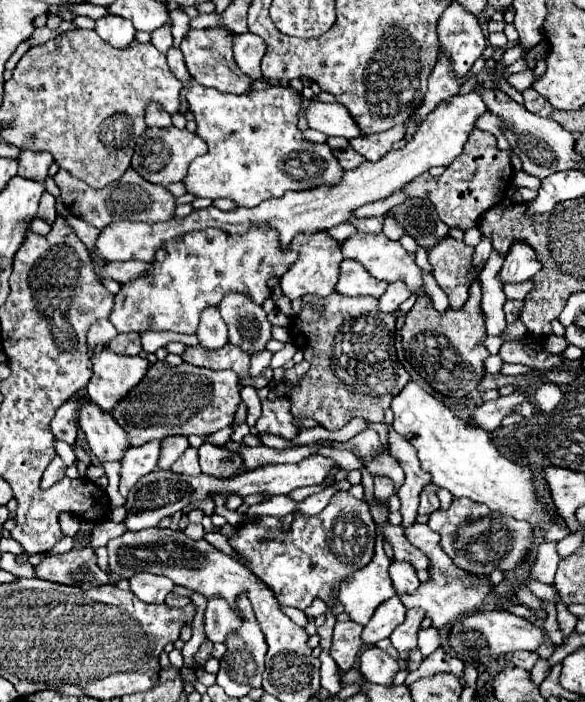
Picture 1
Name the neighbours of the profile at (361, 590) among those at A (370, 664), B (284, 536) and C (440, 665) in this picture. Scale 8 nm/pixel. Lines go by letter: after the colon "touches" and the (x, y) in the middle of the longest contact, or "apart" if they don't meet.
A: apart
B: touches (374, 542)
C: apart

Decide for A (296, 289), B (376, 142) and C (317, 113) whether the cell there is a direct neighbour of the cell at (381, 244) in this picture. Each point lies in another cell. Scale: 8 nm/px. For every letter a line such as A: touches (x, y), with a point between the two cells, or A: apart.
A: touches (340, 251)
B: apart
C: apart

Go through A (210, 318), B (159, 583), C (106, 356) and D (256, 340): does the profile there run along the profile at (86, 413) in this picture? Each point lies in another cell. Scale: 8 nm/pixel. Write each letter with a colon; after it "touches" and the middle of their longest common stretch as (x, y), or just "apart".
A: apart
B: apart
C: touches (99, 407)
D: apart

